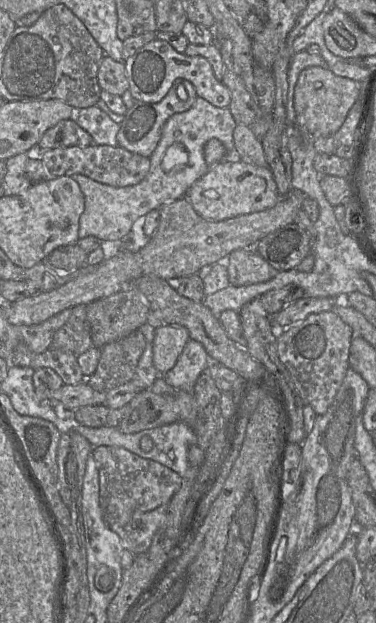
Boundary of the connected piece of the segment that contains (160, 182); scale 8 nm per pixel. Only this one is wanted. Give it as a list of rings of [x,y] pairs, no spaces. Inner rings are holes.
[[[197,96],[189,110],[174,114],[165,122],[158,145],[150,156],[149,172],[138,184],[127,187],[113,187],[81,174],[72,175],[71,177],[79,184],[85,198],[84,211],[79,220],[78,237],[83,239],[87,236],[95,236],[102,242],[119,243],[123,241],[138,218],[146,216],[152,210],[159,210],[171,201],[185,197],[192,185],[209,171],[210,167],[206,163],[203,153],[204,145],[209,140],[218,139],[226,148],[227,153],[236,150],[233,138],[236,125],[237,123],[229,108],[216,107]]]

